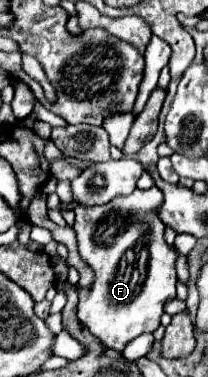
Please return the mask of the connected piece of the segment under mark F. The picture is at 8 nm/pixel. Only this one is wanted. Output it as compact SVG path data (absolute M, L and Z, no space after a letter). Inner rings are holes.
M50 176L42 191L48 195L56 190L62 203L74 205L78 251L96 273L92 289L78 301L78 319L104 345L122 351L134 337L152 333L160 325L166 299L176 297L176 255L164 241L164 223L154 211L164 203L164 195L158 187L136 189L106 205L86 207L74 201L68 181L58 181L58 187L56 183L57 179Z

